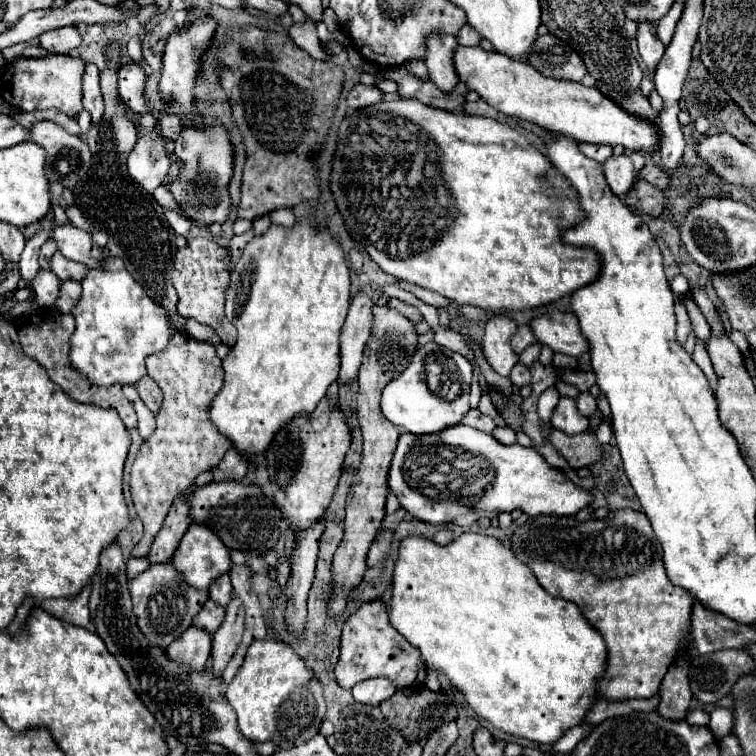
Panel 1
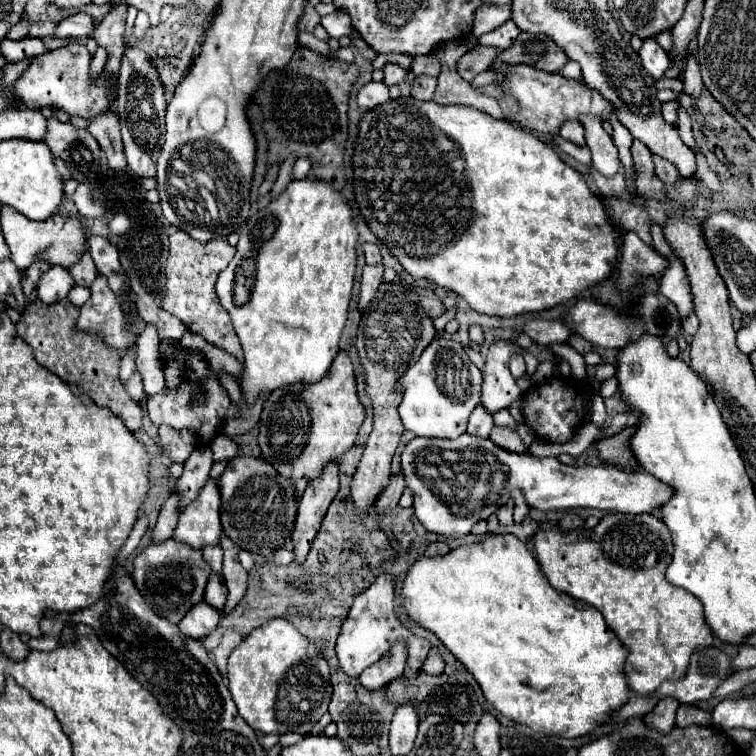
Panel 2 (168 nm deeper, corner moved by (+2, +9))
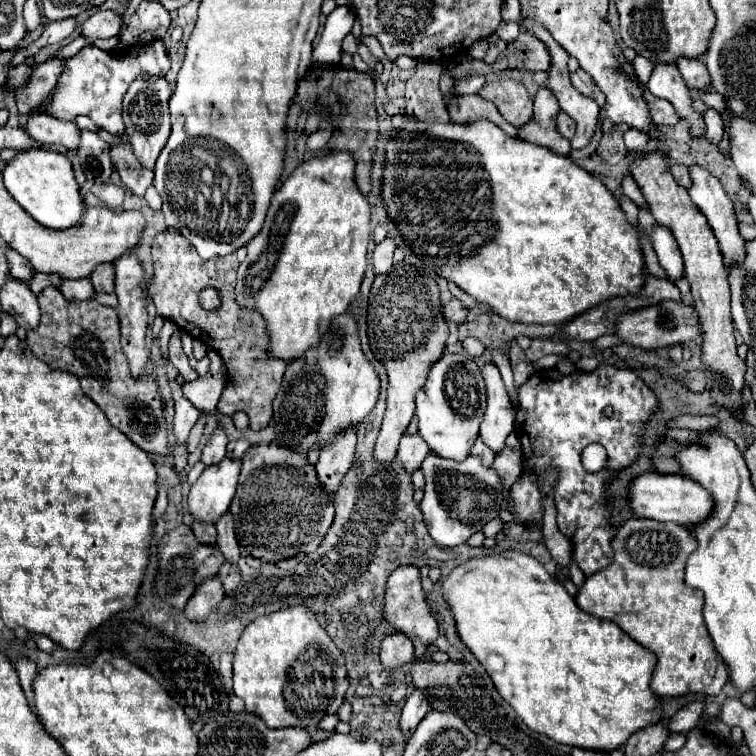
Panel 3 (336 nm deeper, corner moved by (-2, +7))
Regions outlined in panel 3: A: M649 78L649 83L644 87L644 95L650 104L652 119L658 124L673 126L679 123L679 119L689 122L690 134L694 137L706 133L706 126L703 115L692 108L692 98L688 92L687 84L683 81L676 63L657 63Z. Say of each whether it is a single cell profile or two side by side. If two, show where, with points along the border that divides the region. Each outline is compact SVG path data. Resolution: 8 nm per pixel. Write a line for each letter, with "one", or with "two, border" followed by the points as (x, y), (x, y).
A: two, border (646, 86), (655, 96), (666, 99), (680, 118)

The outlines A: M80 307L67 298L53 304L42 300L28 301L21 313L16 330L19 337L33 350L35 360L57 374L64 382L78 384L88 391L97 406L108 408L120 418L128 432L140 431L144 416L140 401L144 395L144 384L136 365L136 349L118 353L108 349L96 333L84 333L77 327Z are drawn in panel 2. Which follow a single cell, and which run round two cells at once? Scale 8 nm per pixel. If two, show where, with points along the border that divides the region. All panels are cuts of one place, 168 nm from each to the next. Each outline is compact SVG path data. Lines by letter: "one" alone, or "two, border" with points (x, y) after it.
A: two, border (121, 354), (118, 377), (129, 395), (139, 401)

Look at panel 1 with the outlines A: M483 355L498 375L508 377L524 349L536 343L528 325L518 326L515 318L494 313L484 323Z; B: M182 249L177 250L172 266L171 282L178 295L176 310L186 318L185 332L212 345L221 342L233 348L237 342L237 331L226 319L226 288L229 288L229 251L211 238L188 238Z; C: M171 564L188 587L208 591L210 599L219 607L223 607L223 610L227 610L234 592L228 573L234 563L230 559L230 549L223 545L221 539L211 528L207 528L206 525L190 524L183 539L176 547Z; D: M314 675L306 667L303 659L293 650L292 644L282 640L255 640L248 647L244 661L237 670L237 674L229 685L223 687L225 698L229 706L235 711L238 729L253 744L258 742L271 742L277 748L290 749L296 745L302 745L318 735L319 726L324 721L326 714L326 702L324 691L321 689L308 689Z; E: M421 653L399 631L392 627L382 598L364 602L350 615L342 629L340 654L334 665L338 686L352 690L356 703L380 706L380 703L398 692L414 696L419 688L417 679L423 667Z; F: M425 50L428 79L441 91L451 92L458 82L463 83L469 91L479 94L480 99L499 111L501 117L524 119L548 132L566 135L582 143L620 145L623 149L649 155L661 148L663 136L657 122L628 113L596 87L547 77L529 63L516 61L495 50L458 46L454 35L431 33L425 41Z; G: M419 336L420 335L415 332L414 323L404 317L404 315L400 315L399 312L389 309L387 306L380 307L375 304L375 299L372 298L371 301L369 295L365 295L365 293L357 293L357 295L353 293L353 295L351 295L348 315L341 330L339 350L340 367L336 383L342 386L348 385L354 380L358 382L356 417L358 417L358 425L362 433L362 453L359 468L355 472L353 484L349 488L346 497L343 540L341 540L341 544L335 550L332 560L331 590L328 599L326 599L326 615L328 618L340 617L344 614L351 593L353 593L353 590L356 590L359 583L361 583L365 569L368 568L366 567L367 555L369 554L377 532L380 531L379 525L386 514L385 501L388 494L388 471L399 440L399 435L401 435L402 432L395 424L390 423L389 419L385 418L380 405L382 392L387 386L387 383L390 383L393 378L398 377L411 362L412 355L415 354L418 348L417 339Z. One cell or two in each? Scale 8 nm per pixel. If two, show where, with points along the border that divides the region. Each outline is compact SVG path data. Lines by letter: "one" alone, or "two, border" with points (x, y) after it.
A: two, border (518, 326), (509, 342), (511, 348), (517, 354)
B: two, border (186, 318), (191, 317), (207, 325), (222, 341)
C: two, border (227, 574), (219, 576), (208, 591)
D: one
E: two, border (352, 689), (357, 682), (380, 676), (387, 678), (397, 690)
F: two, border (458, 46), (452, 55), (452, 65), (458, 81)
G: two, border (374, 303), (371, 307), (371, 330), (364, 345), (356, 379)

